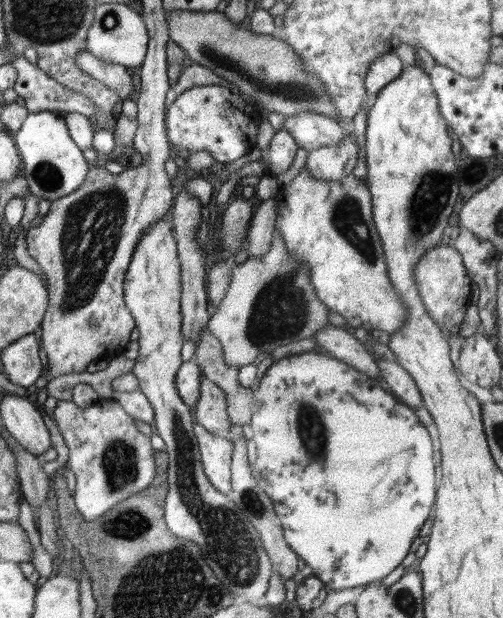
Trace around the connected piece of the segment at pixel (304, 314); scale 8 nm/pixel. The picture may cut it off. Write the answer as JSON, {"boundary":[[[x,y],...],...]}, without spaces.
{"boundary":[[[273,233],[269,251],[265,257],[243,256],[231,269],[231,283],[227,287],[223,300],[217,309],[213,309],[207,326],[223,347],[223,361],[229,367],[243,367],[249,365],[261,353],[268,353],[277,347],[287,345],[305,338],[311,338],[319,328],[329,324],[329,309],[316,297],[310,285],[311,273],[305,261],[299,257],[291,257],[285,249],[283,237]]]}

